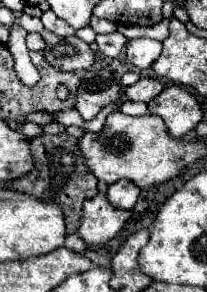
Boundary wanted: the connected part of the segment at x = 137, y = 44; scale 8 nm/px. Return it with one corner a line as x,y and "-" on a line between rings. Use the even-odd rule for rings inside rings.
133,39
127,43
127,59
139,67
139,69
147,69
153,65
153,61
157,61
157,57
161,55
163,43
155,41
155,39

